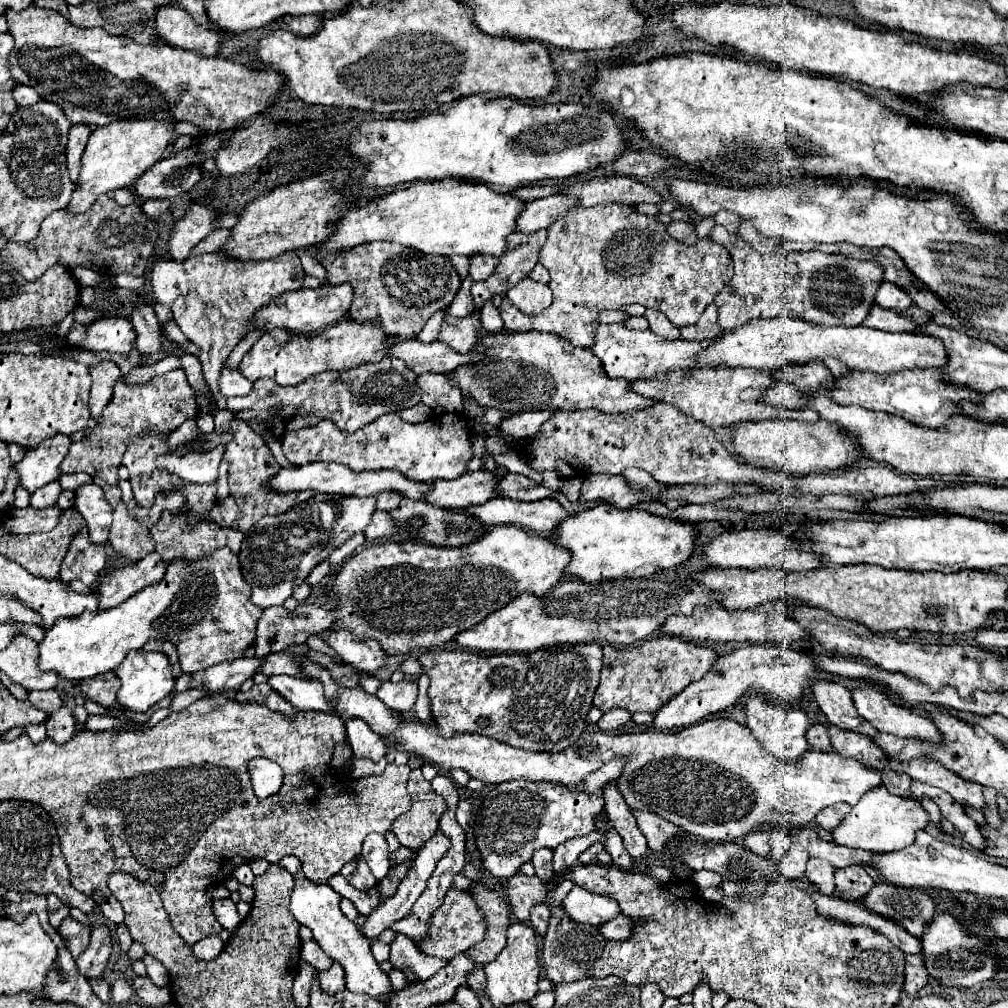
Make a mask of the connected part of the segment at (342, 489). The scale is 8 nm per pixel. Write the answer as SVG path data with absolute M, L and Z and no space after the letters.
M307 463L301 467L281 467L279 473L275 473L269 479L269 489L277 493L301 493L301 491L313 491L313 493L335 493L335 495L379 495L381 491L399 491L407 499L421 499L421 495L427 491L427 483L407 481L395 471L363 471L363 473L351 473L347 465L339 463Z

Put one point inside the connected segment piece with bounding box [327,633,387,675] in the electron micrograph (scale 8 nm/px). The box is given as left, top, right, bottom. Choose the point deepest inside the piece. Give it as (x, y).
(367, 656)

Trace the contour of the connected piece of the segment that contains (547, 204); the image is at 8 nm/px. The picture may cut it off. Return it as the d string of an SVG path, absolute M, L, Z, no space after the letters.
M547 197L529 201L523 213L517 217L515 233L535 233L539 229L547 229L551 221L555 221L555 217L563 215L573 207L577 205L569 197Z

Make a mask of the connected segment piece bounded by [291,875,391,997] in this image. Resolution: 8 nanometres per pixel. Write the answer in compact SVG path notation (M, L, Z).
M295 877L295 889L291 893L291 913L293 917L311 929L313 939L321 945L321 949L345 969L345 987L355 993L367 993L371 997L379 997L391 991L391 983L387 975L379 969L375 959L371 957L371 943L365 939L353 921L349 921L339 909L339 899L329 885L317 885L307 877Z

